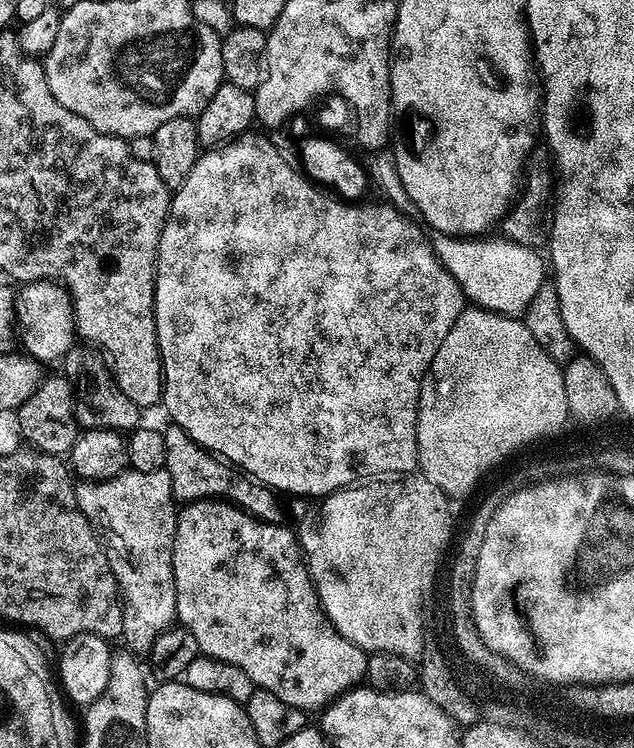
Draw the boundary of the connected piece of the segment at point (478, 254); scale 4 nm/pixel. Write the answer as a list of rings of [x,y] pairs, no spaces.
[[[432,232],[430,239],[434,254],[440,260],[440,265],[451,274],[454,282],[458,282],[458,286],[464,291],[465,297],[475,307],[489,308],[492,312],[501,312],[503,316],[519,317],[526,312],[528,304],[538,290],[546,284],[546,278],[544,278],[544,272],[546,276],[546,260],[535,248],[527,248],[507,238],[499,238],[500,240],[457,238],[447,236],[445,232]]]

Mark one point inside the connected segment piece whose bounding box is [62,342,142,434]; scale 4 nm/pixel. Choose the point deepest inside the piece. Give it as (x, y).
(100, 403)

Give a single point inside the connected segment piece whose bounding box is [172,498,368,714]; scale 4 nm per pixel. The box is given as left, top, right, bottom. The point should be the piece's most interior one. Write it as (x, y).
(242, 586)

